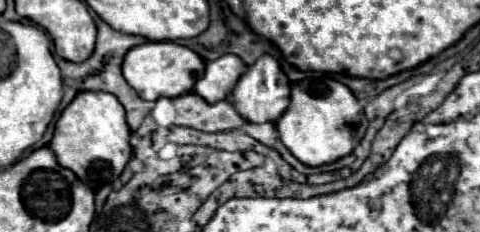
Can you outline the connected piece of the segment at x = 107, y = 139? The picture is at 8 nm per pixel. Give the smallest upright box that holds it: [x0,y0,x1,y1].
[50,92,132,190]

